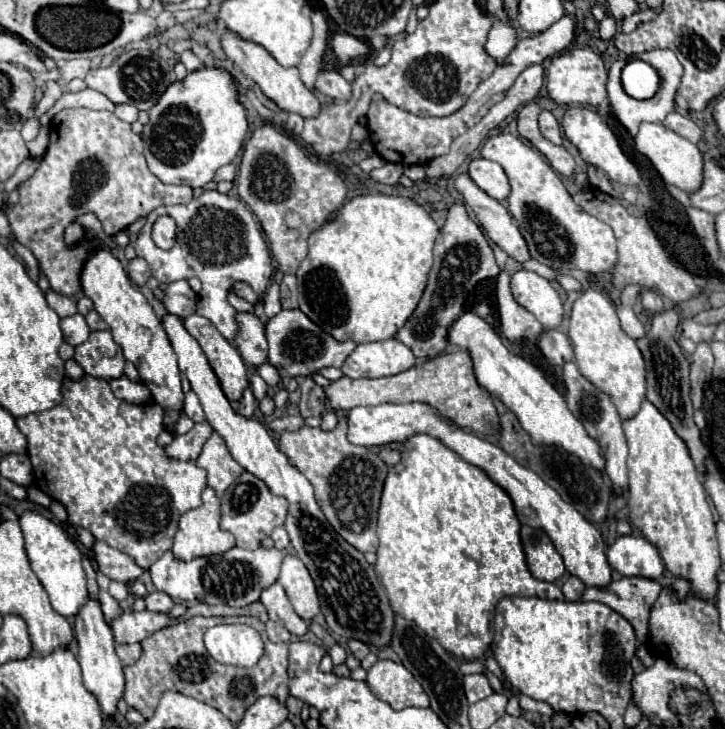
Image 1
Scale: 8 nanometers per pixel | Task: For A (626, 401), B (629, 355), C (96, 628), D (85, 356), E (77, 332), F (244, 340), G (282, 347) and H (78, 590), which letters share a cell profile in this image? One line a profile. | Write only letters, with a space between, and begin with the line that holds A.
A B
C
D
E
F
G
H

